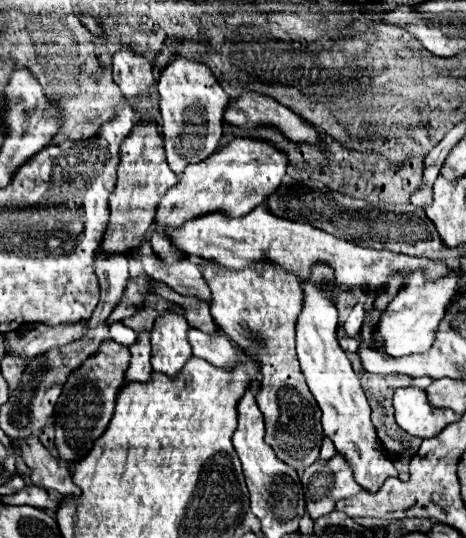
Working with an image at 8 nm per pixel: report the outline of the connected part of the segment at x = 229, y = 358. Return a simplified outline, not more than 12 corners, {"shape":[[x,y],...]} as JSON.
{"shape":[[196,328],[188,340],[196,358],[232,370],[238,352],[218,330],[208,336]]}

